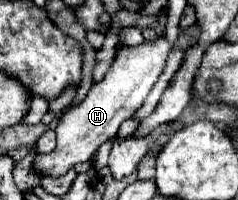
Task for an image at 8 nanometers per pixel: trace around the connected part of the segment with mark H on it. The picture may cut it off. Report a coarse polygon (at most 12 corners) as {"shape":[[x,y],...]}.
{"shape":[[199,25],[123,47],[103,81],[59,117],[35,171],[65,175],[143,107],[173,47]]}

